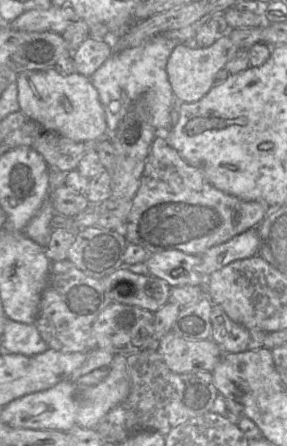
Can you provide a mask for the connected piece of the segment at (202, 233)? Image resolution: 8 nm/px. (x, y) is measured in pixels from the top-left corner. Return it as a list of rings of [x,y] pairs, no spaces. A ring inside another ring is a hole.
[[[158,134],[121,231],[128,243],[143,247],[149,254],[178,250],[202,255],[209,248],[257,227],[269,209],[262,202],[244,201],[215,188],[200,169],[190,165],[168,144],[164,134]]]

